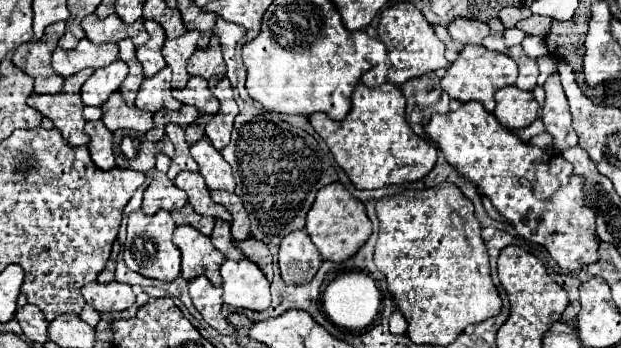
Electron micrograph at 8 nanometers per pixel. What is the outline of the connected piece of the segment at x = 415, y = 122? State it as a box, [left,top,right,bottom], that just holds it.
[401,74,449,136]

